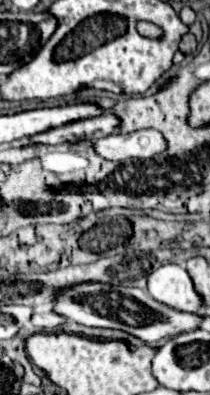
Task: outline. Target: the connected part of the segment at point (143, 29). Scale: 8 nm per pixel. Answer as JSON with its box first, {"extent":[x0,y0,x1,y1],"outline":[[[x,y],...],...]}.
{"extent":[136,21,163,38],"outline":[[[140,21],[136,26],[138,32],[149,38],[160,38],[163,34],[162,30],[153,23]]]}

